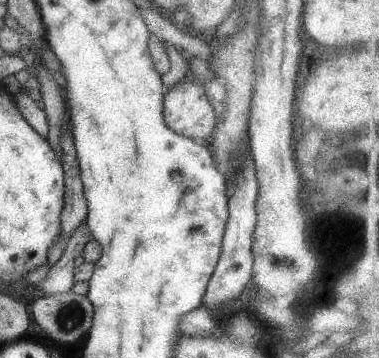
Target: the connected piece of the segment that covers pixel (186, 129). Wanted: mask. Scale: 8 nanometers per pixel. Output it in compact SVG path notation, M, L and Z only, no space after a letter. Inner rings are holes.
M196 80L181 81L165 91L163 119L175 133L210 140L218 118L205 87Z

